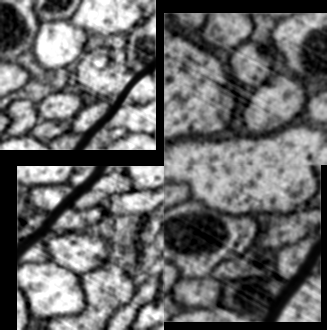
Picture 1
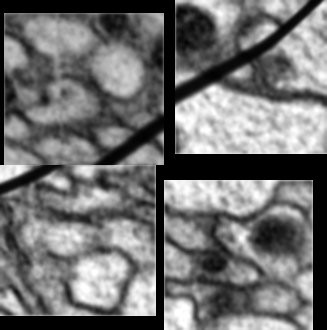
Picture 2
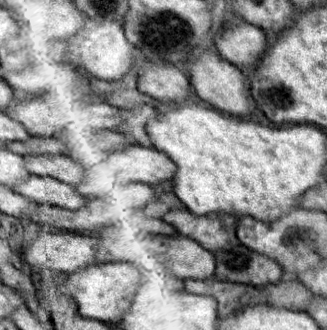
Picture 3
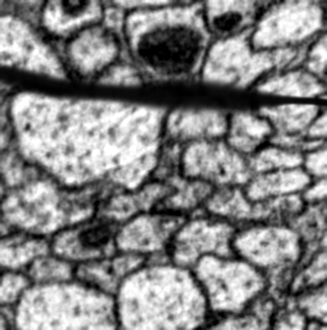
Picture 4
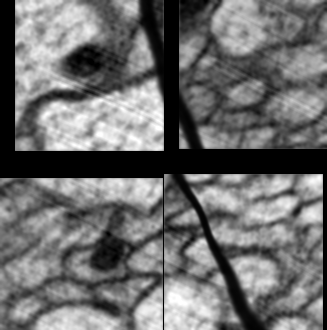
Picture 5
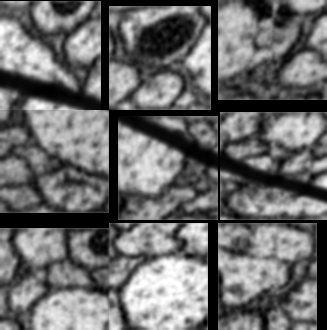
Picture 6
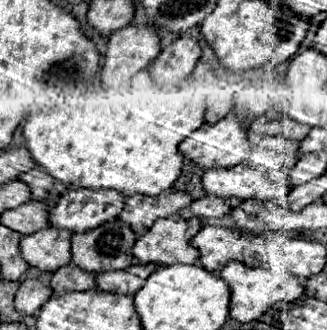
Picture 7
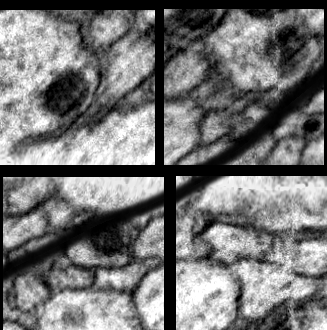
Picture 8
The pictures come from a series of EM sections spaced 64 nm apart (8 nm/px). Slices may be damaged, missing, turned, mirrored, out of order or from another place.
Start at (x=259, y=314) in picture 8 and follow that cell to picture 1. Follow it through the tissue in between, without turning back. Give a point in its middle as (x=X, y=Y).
(x=52, y=290)

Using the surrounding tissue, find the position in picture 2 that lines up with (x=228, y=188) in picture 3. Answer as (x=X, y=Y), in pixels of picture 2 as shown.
(x=203, y=184)

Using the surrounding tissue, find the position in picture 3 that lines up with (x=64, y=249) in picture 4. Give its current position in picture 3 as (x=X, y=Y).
(x=266, y=272)

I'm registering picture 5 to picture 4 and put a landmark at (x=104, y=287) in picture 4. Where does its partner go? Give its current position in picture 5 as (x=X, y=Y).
(x=114, y=309)

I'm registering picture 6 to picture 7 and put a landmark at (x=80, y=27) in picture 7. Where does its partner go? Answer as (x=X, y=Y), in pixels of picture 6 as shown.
(x=65, y=52)

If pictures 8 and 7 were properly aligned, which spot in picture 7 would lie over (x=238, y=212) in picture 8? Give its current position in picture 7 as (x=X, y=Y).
(x=231, y=215)

